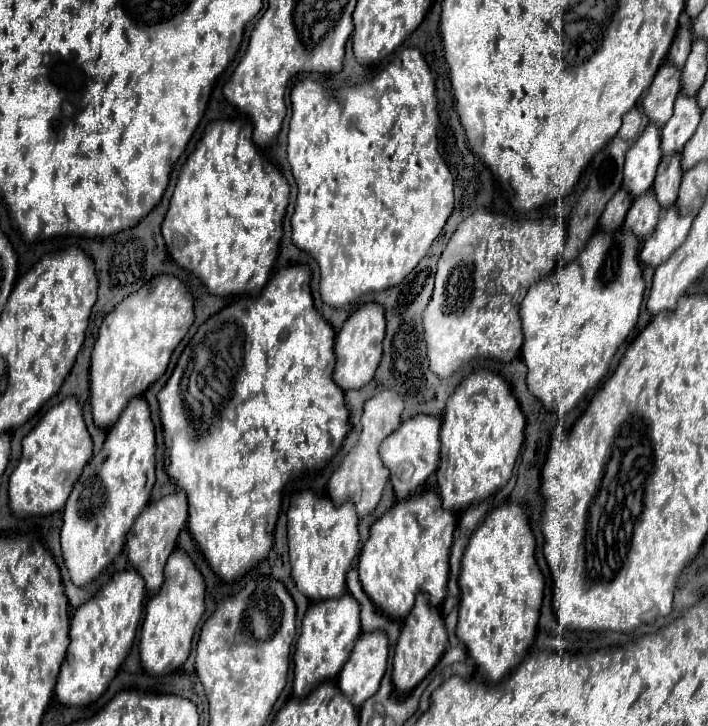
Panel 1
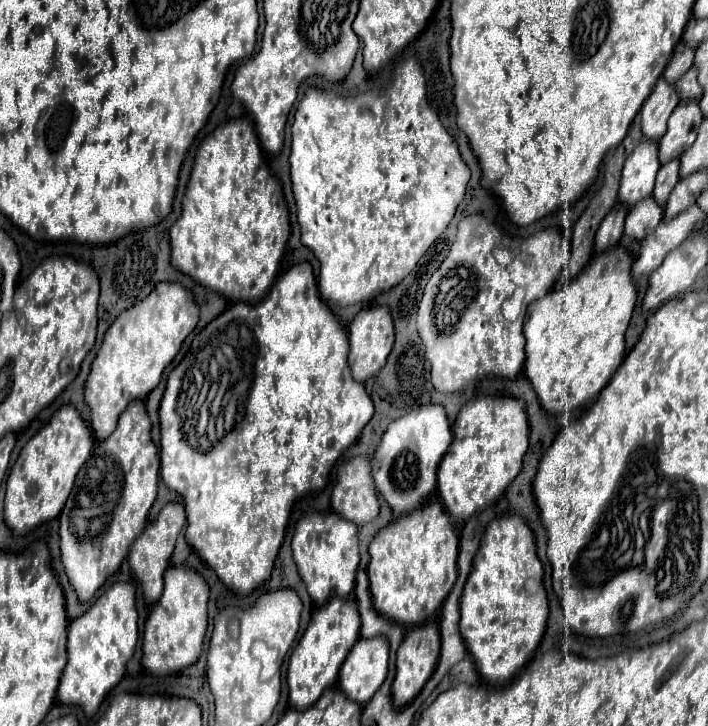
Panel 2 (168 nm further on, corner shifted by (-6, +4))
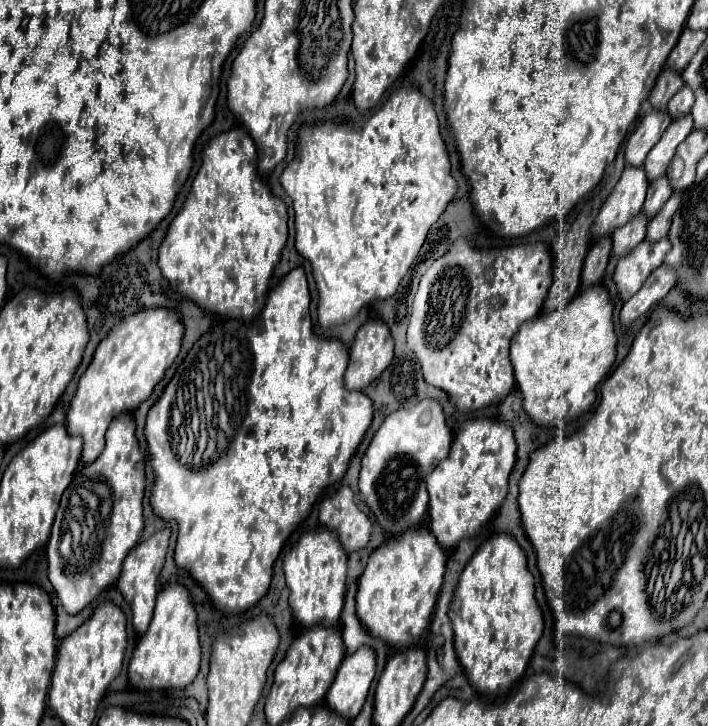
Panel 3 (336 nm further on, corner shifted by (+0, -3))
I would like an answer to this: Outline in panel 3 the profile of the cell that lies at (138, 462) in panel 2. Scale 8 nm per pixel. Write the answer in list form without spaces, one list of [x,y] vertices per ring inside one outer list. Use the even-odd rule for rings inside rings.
[[[129,412],[113,420],[105,434],[103,454],[87,466],[81,466],[69,488],[63,492],[57,518],[53,522],[51,538],[47,544],[49,580],[67,614],[79,614],[103,588],[117,582],[125,556],[135,548],[143,532],[143,496],[145,496],[145,462],[147,456],[139,450],[135,438],[135,422]]]

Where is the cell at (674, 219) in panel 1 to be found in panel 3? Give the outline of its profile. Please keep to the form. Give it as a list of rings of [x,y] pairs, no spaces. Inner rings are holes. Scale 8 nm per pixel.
[[[669,236],[653,244],[645,240],[633,252],[629,252],[629,256],[623,256],[619,260],[613,280],[623,300],[629,300],[641,288],[647,276],[663,264],[663,258],[667,252],[669,252]]]

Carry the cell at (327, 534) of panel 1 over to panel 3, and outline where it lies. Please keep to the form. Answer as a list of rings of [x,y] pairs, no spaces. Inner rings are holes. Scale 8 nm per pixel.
[[[315,528],[299,538],[283,560],[283,570],[289,588],[289,606],[301,626],[325,624],[337,626],[345,600],[347,552],[339,536],[329,528]]]

